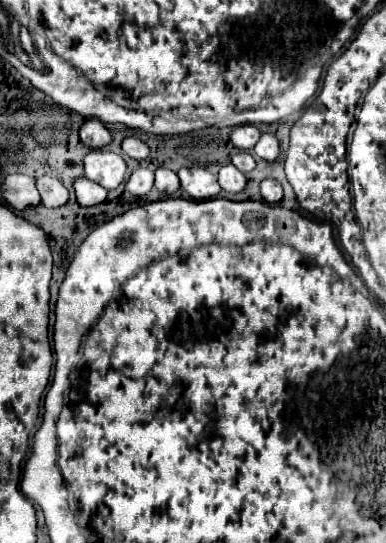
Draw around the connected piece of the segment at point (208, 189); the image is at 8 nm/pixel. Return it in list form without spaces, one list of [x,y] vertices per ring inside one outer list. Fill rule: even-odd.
[[[181,168],[177,172],[179,180],[181,180],[181,188],[197,200],[205,200],[205,198],[213,198],[221,192],[221,186],[217,182],[217,178],[203,170],[203,168]]]

